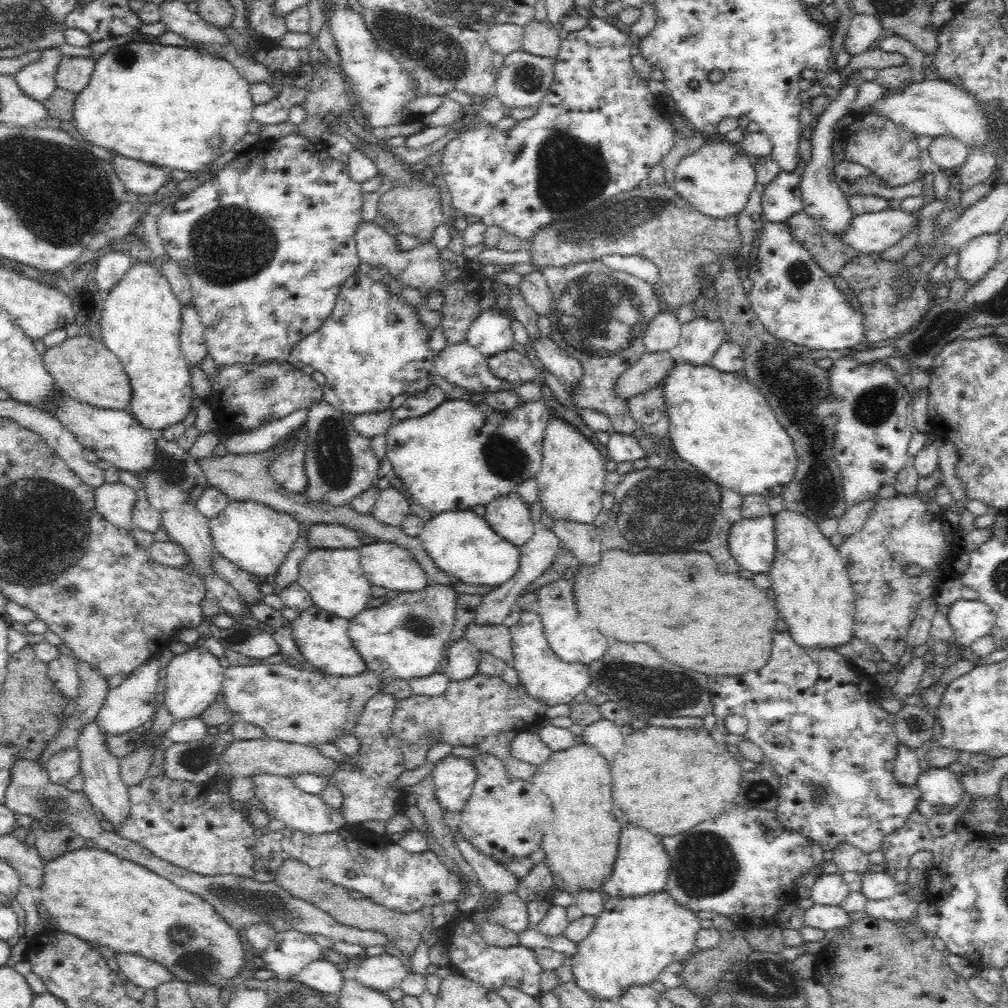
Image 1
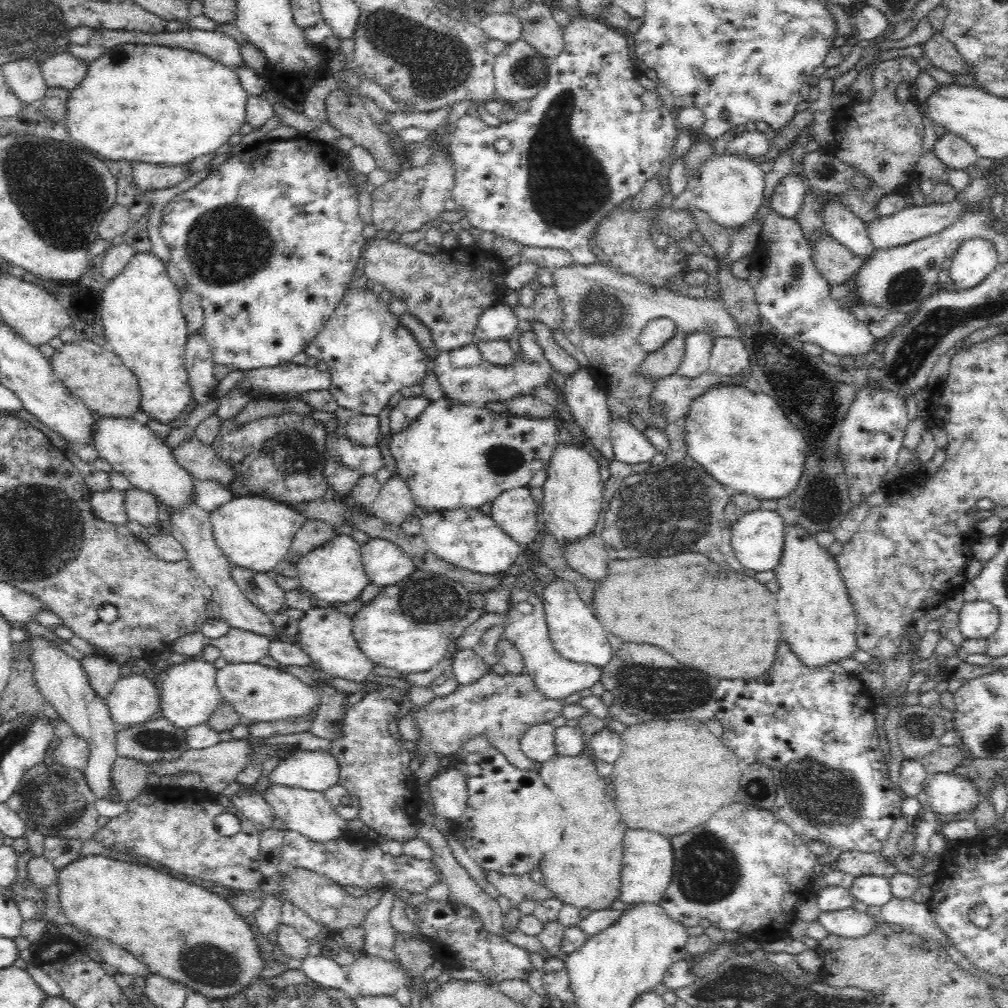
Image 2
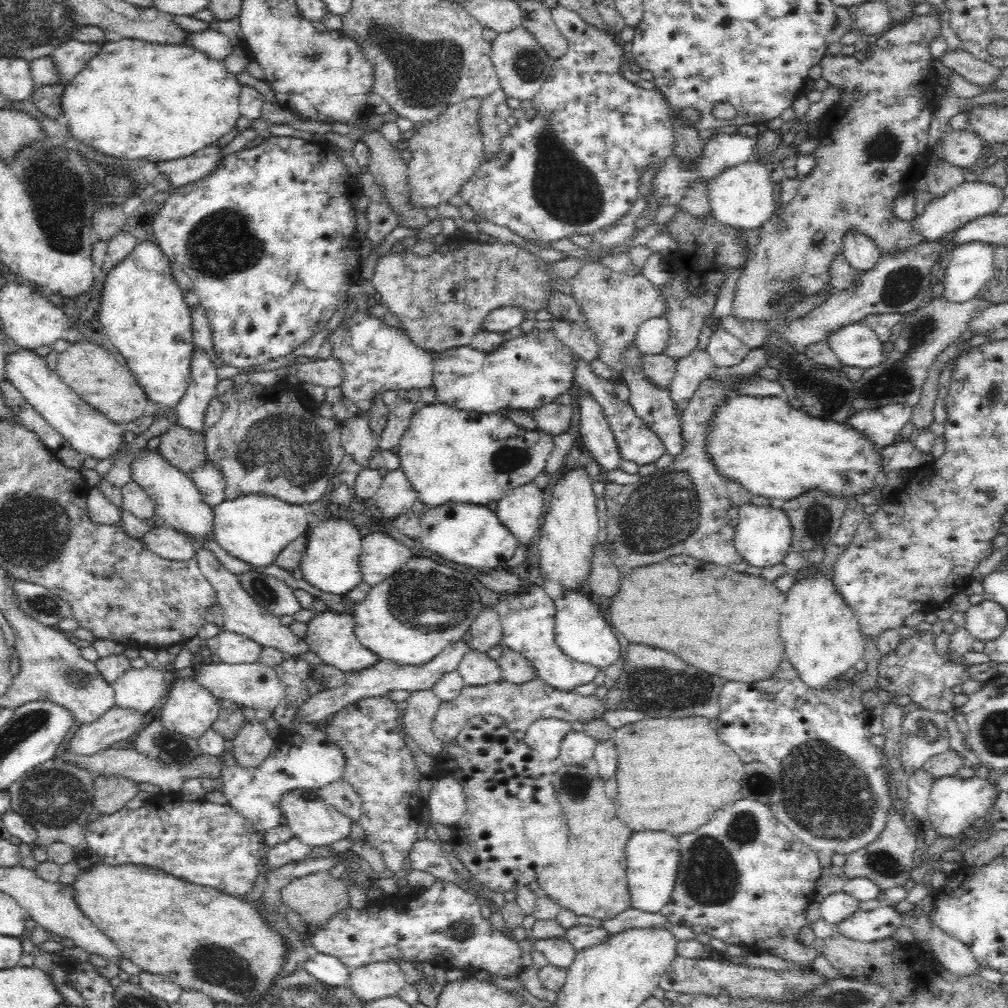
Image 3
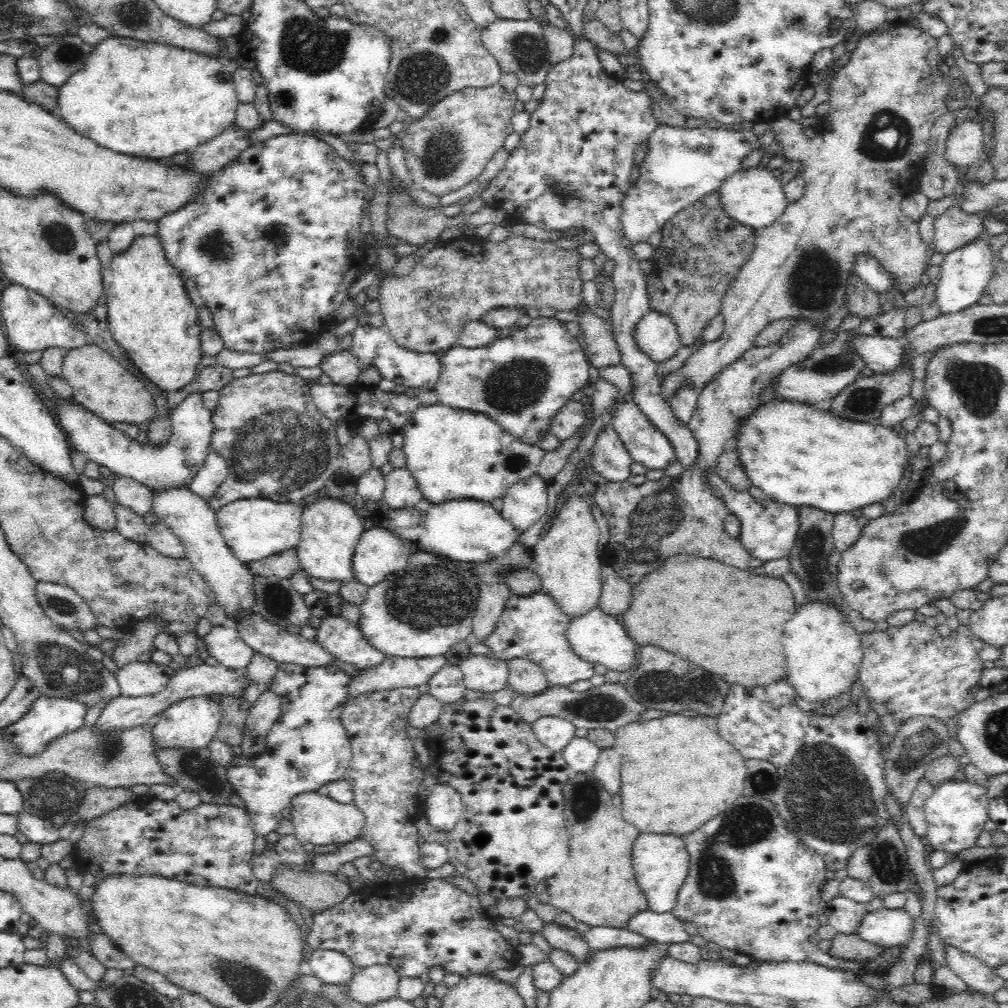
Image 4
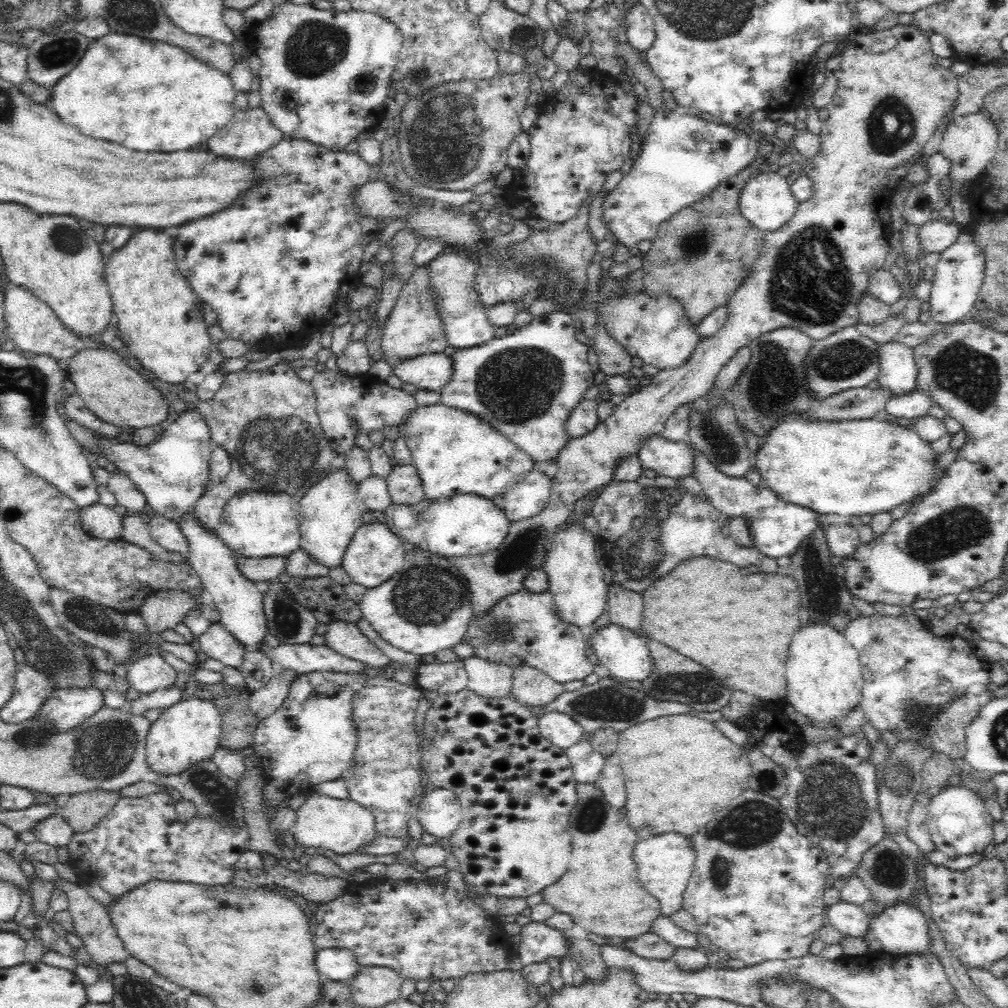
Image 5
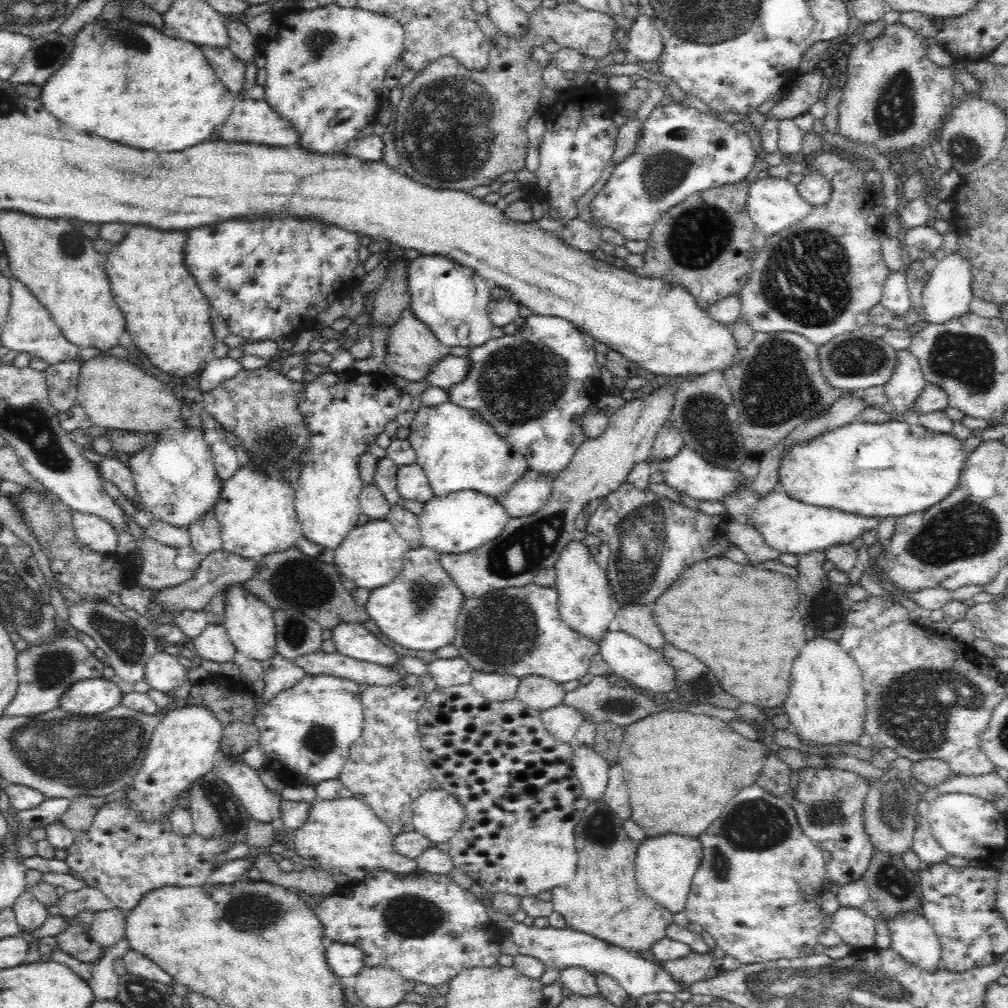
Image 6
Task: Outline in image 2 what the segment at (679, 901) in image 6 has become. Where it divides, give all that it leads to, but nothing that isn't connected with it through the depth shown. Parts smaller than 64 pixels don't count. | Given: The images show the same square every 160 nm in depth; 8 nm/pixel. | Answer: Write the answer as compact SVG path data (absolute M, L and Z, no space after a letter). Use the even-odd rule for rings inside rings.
M628 830L624 834L624 860L621 865L620 895L617 905L659 903L670 885L673 867L672 846L666 836L644 830Z

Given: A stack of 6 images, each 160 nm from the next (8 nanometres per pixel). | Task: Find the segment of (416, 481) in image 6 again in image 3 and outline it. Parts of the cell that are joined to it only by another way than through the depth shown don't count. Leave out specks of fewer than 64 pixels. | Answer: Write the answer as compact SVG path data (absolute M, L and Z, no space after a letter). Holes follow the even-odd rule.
M398 468L389 471L371 499L377 506L376 510L385 519L392 521L409 511L416 502L417 496L402 469Z

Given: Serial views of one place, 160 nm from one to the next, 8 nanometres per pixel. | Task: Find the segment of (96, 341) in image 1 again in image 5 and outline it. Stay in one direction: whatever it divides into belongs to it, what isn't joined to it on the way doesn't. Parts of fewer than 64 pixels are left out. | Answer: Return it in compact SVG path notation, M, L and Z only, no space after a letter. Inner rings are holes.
M85 346L80 352L76 352L74 356L66 360L63 365L67 379L74 384L75 393L100 420L120 428L139 429L156 424L164 425L164 420L168 417L168 406L161 393L153 388L148 381L144 381L139 372L128 367L116 351L105 347L88 348Z

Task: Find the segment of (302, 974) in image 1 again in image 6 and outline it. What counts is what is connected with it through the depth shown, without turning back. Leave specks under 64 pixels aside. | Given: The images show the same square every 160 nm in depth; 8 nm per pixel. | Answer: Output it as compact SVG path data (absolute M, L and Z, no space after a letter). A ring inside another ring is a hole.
M327 943L324 956L328 969L340 980L356 977L364 967L364 953L352 944Z

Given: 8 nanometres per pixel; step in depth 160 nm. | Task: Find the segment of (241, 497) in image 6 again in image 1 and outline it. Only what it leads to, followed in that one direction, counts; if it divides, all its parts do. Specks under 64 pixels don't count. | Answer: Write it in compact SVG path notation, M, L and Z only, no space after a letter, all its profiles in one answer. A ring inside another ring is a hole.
M254 501L229 502L219 513L208 522L213 550L249 575L262 578L276 573L302 530L288 514Z

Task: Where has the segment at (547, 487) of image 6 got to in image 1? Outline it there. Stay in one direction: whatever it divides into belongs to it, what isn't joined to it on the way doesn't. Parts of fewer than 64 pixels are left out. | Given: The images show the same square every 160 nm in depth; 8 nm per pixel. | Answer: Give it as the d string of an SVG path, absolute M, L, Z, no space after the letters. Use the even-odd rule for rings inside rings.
M516 492L492 499L484 510L484 521L492 531L517 547L521 547L535 532L530 508Z

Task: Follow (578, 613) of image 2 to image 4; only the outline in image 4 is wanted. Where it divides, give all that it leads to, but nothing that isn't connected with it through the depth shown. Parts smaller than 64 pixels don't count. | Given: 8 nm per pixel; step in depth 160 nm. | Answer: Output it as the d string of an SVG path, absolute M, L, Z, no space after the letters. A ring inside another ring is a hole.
M599 606L584 612L582 616L568 617L570 617L570 620L568 620L568 626L564 630L564 638L568 641L568 645L572 647L574 654L579 656L581 660L590 664L598 663L604 665L608 671L624 672L624 670L634 668L637 663L637 658L634 656L636 654L634 648L638 647L626 635L626 631L624 631L624 627L622 627L618 617L611 617Z

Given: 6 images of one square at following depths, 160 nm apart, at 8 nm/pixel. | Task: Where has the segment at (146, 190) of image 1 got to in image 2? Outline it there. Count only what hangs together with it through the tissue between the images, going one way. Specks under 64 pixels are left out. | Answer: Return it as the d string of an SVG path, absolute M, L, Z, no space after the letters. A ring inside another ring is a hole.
M136 163L130 164L130 167L132 178L134 178L133 184L148 193L174 187L188 175L186 165L170 166Z

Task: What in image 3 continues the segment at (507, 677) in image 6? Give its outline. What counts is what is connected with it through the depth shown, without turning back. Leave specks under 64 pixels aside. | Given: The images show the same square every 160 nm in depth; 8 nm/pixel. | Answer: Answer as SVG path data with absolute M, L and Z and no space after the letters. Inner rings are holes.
M469 650L457 667L463 683L470 686L490 684L501 679L501 670L496 661L487 654Z

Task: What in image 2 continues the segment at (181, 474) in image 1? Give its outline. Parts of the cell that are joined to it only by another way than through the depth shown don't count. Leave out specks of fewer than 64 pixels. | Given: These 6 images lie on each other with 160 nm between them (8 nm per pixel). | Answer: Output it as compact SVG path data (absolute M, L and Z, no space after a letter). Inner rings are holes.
M192 478L192 494L188 496L188 502L182 504L180 508L170 506L170 524L162 527L162 530L176 538L186 551L185 558L193 566L198 576L204 580L212 593L211 600L221 608L221 618L227 622L231 628L238 628L248 632L255 632L264 636L274 636L276 630L268 618L267 613L263 613L252 604L244 593L238 588L234 579L230 576L232 564L228 562L226 555L218 548L213 537L213 527L210 521L210 513L199 507L196 502L197 492L195 486L199 480Z

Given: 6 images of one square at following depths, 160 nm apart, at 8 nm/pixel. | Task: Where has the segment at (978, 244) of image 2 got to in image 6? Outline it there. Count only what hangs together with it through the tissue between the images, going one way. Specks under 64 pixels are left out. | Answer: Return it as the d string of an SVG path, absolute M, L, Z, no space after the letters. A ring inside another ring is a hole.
M953 250L940 259L925 284L921 296L921 311L930 324L944 324L970 312L973 296L971 264L959 250Z

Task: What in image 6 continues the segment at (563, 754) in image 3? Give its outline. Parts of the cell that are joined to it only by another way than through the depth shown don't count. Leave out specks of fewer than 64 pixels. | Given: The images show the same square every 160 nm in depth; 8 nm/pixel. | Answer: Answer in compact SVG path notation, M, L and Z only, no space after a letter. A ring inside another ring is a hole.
M585 744L572 747L572 772L580 781L586 800L600 800L608 780L610 764Z

